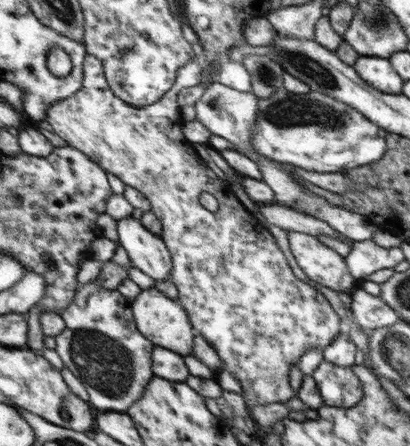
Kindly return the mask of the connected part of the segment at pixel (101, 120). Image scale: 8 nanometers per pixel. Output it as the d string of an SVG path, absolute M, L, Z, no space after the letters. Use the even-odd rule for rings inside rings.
M90 54L90 56L84 56L84 62L86 62L85 86L82 87L82 90L78 91L77 94L70 96L70 98L62 99L62 102L52 103L52 105L48 107L48 111L46 111L46 122L52 126L52 130L54 130L58 136L61 136L68 145L81 149L83 153L86 153L86 156L89 156L96 164L101 165L108 174L114 174L114 176L120 178L125 185L130 185L146 195L152 207L150 211L160 220L162 226L160 238L165 242L170 254L172 254L173 269L170 276L173 279L172 283L174 283L178 289L177 301L180 304L186 304L185 311L187 312L187 316L190 319L195 333L200 332L200 334L204 336L206 343L213 348L218 354L218 357L220 357L220 360L222 360L222 367L228 370L228 372L240 382L240 386L246 396L245 402L248 416L250 416L252 420L255 420L252 416L253 405L270 404L271 402L284 403L288 402L288 400L296 399L296 393L294 393L294 389L292 389L289 382L290 367L292 367L292 365L298 365L296 364L298 358L308 351L310 346L312 346L312 349L321 349L322 351L324 348L329 347L339 335L340 320L338 320L336 312L332 310L330 302L328 302L328 299L326 299L324 295L318 294L314 288L310 288L306 282L298 280L298 278L292 274L292 270L290 270L290 266L288 266L288 262L286 262L282 250L278 248L278 244L274 242L274 238L272 238L270 232L268 232L262 224L258 226L258 220L238 202L238 198L236 198L236 195L232 194L232 190L230 190L231 186L228 186L228 181L225 182L220 179L216 173L212 172L212 170L204 164L202 158L198 158L198 162L196 162L196 150L194 150L193 144L185 134L182 134L182 118L180 118L180 110L178 110L177 95L181 94L182 90L193 87L201 82L203 69L198 64L198 61L194 58L186 63L185 66L177 72L177 80L172 90L170 90L168 94L162 96L161 99L158 99L156 103L145 107L135 107L134 105L128 104L112 91L107 77L105 76L104 64L96 56L92 56L92 54ZM202 192L210 192L212 196L216 197L218 206L220 207L216 212L209 212L209 210L202 207L202 204L200 204L200 194L202 194Z

